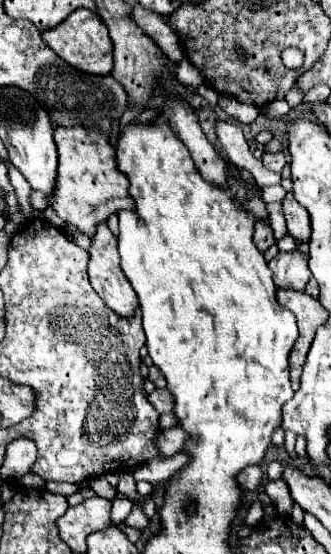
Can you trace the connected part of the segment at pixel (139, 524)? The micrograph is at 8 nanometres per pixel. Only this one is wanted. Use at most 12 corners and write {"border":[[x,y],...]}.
{"border":[[132,506],[124,524],[146,528],[148,518],[138,506]]}

